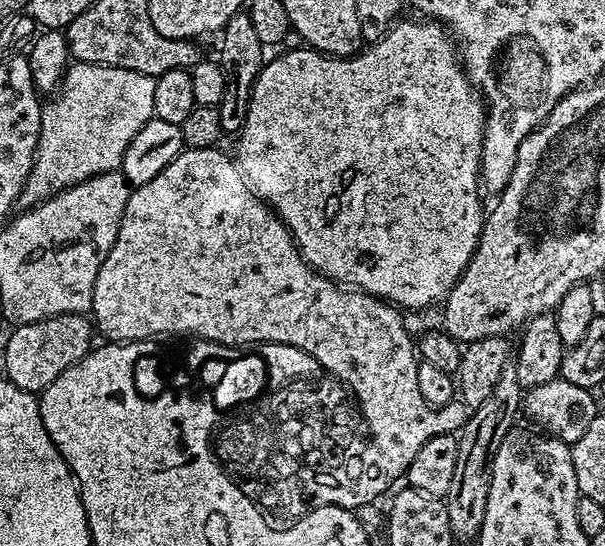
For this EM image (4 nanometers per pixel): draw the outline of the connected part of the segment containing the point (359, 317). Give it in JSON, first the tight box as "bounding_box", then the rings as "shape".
{"bounding_box":[91,147,469,474],"shape":[[[213,147],[210,149],[185,148],[174,160],[167,165],[150,183],[137,185],[132,190],[130,199],[126,203],[126,211],[122,215],[122,223],[118,231],[118,239],[114,239],[114,247],[110,247],[110,255],[102,263],[98,271],[98,279],[94,279],[94,295],[92,296],[91,316],[94,318],[95,328],[101,338],[112,343],[123,343],[126,341],[144,341],[148,337],[156,337],[159,333],[197,333],[208,341],[217,341],[220,347],[236,347],[232,345],[248,345],[251,341],[267,343],[277,341],[282,344],[289,344],[290,347],[301,348],[317,360],[319,368],[323,370],[327,365],[332,365],[336,373],[340,373],[340,381],[348,377],[356,389],[360,389],[360,397],[363,397],[364,405],[360,410],[367,410],[368,418],[375,430],[375,438],[380,440],[380,453],[384,453],[384,469],[388,473],[403,474],[408,464],[418,455],[418,447],[426,443],[426,439],[434,439],[434,435],[443,433],[459,434],[465,423],[468,421],[469,408],[463,401],[457,399],[446,403],[446,407],[435,409],[422,399],[422,391],[418,391],[418,349],[414,344],[414,337],[408,334],[404,326],[405,314],[395,305],[388,304],[381,297],[371,297],[368,293],[359,292],[351,287],[345,287],[337,282],[331,281],[329,277],[323,277],[317,273],[311,265],[306,264],[300,249],[294,243],[292,233],[284,225],[284,220],[276,214],[273,209],[260,201],[252,194],[252,188],[246,184],[240,168],[236,166],[235,160],[223,153],[223,148]]]}

